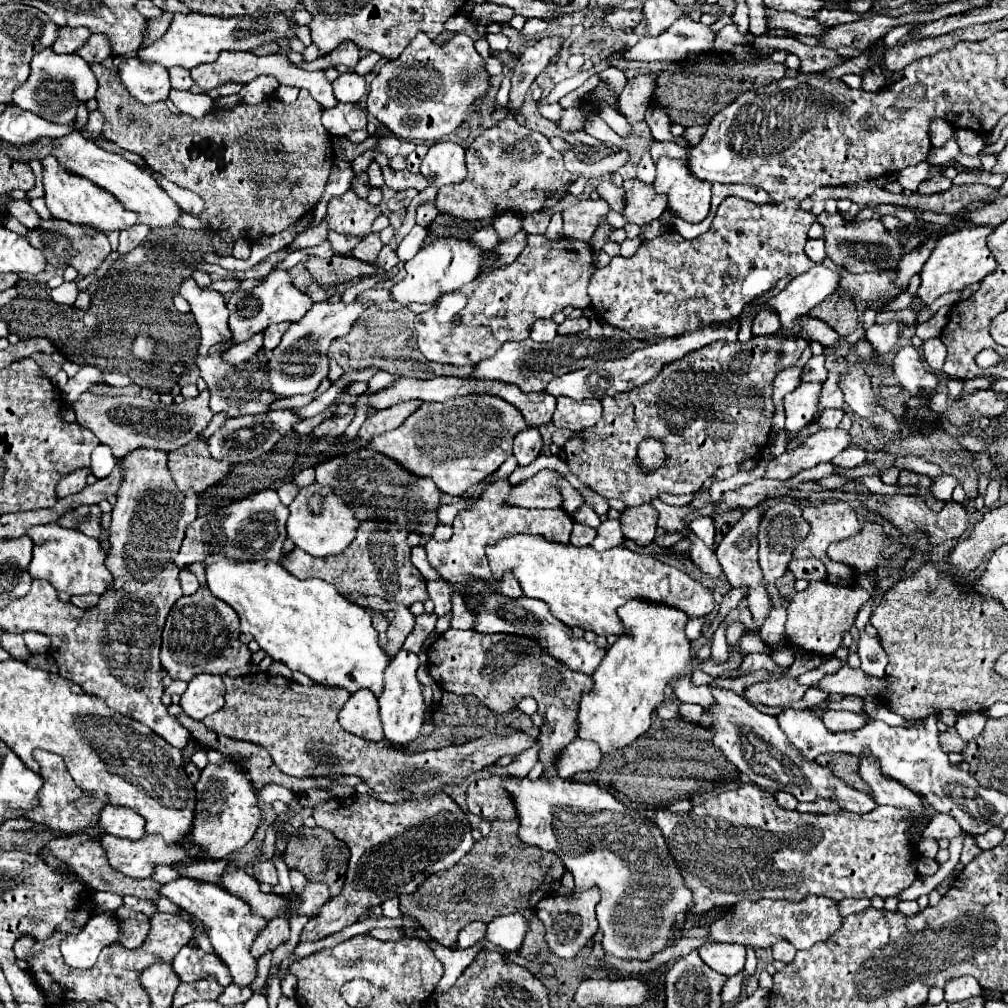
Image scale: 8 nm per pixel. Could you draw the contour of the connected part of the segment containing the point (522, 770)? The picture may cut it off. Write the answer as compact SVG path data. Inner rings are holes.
M537 741L530 749L517 755L513 762L507 766L494 766L494 773L498 775L512 775L516 777L525 777L534 767L538 760L538 752L540 749Z

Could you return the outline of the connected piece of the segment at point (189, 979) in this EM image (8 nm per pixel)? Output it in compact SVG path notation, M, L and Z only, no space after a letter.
M184 945L180 949L180 953L174 957L172 967L186 983L194 983L208 975L214 975L218 979L218 983L224 987L232 983L230 975L228 975L228 967L224 967L224 961L220 959L220 955L216 955L214 951L206 953L200 947Z

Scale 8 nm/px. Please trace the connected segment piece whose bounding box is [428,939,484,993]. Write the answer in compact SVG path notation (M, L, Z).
M484 939L474 943L468 949L450 949L450 947L444 947L440 943L428 943L428 945L432 947L436 957L444 965L444 975L442 975L442 979L438 983L438 989L442 989L442 993L446 993L456 983L456 979L462 975L462 971L472 963L474 955L484 949Z

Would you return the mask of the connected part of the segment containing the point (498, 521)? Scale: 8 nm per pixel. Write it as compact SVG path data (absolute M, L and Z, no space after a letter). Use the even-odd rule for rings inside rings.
M498 479L498 481L488 483L488 487L480 495L480 499L474 503L474 507L464 509L456 515L454 525L452 525L454 535L448 541L436 541L434 537L428 539L428 543L424 545L426 553L428 553L428 561L444 579L466 585L468 577L480 577L480 579L488 579L496 587L498 593L508 595L508 597L520 597L522 589L512 575L506 575L506 579L502 579L502 581L492 579L492 573L490 573L490 567L486 561L486 553L484 553L484 545L496 543L496 539L502 539L502 537L508 537L514 533L544 535L546 539L556 539L558 543L568 543L574 519L564 509L514 507L508 503L512 489L514 489L514 485L508 479Z

